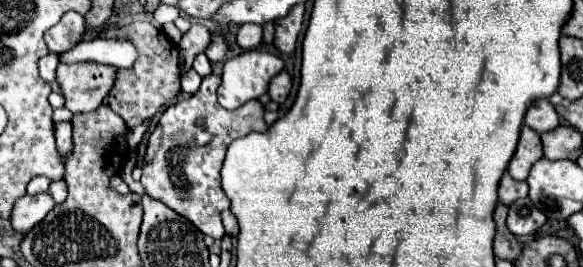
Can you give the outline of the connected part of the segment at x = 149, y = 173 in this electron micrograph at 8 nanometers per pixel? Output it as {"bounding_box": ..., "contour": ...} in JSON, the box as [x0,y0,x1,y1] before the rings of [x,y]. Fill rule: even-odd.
{"bounding_box":[140,74,268,240],"contour":[[[210,74],[202,80],[202,86],[194,96],[178,100],[164,110],[156,130],[150,134],[140,180],[146,194],[186,216],[200,232],[216,240],[224,236],[220,214],[230,208],[230,198],[226,198],[220,186],[220,168],[226,150],[234,138],[268,130],[268,124],[264,122],[266,110],[260,100],[250,100],[236,110],[226,110],[216,100],[218,86],[220,76]]]}

